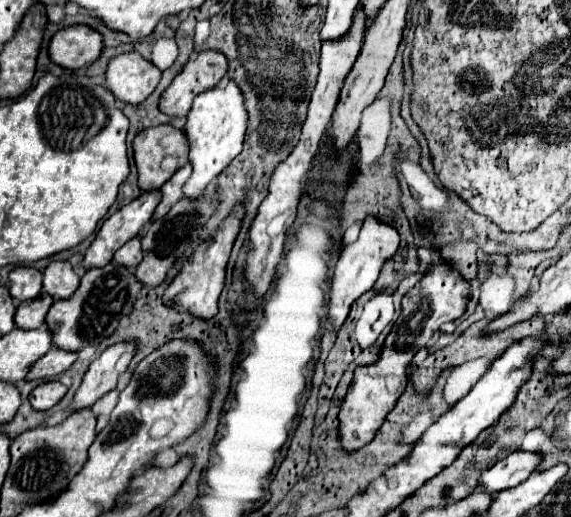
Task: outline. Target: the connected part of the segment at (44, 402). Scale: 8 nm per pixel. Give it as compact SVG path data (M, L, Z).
M49 380L39 384L31 394L29 394L29 402L35 410L49 410L53 408L63 396L67 394L67 386L57 382L57 380Z

